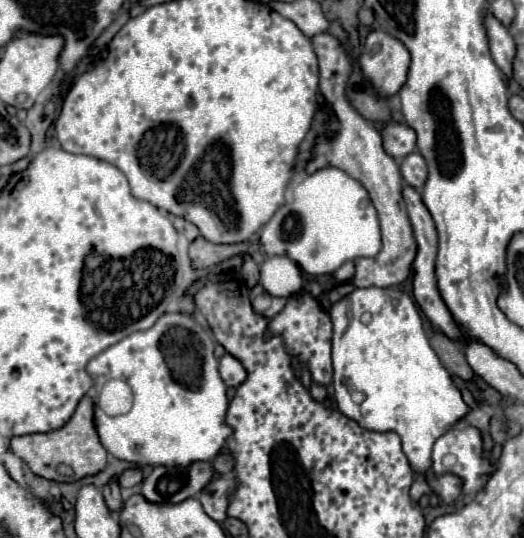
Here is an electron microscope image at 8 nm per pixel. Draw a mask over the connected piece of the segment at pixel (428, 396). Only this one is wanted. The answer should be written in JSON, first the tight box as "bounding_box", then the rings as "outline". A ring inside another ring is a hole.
{"bounding_box":[329,288,469,506],"outline":[[[355,288],[349,296],[333,304],[329,314],[333,326],[331,355],[337,408],[363,428],[397,432],[411,468],[427,476],[433,492],[439,494],[445,504],[461,506],[461,482],[451,474],[433,478],[429,468],[431,448],[437,436],[455,426],[469,408],[461,392],[451,386],[451,374],[433,352],[413,298],[397,288]],[[363,312],[371,312],[373,316],[367,326],[359,320]],[[351,392],[363,392],[365,400],[355,404]]]}

